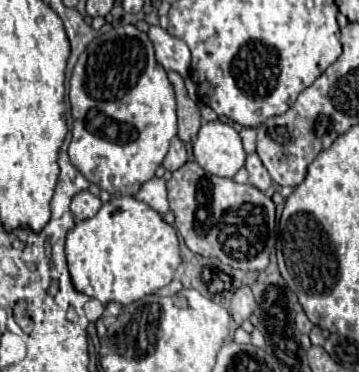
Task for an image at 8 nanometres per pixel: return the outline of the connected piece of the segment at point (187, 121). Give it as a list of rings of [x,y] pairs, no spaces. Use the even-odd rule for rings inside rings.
[[[169,72],[169,82],[175,88],[177,94],[177,116],[179,116],[179,138],[183,142],[189,142],[197,136],[201,126],[201,114],[197,104],[187,96],[183,78],[177,72]]]

